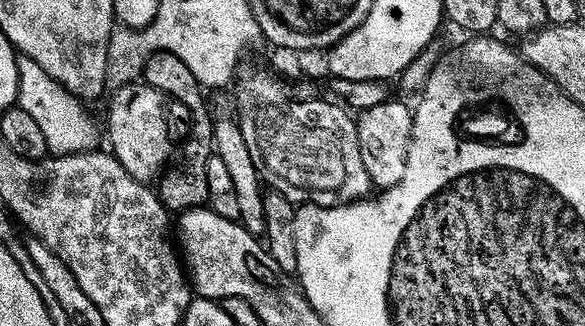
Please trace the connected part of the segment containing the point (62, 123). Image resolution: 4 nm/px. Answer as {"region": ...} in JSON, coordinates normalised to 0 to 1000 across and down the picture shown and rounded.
{"region":[[[39,169],[31,178],[31,230],[31,325],[46,340],[53,353],[53,365],[58,365],[65,380],[89,472],[104,479],[154,466],[164,448],[161,442],[169,408],[161,371],[145,340],[147,325],[137,310],[137,301],[128,298],[97,245],[87,239],[53,175]]]}

